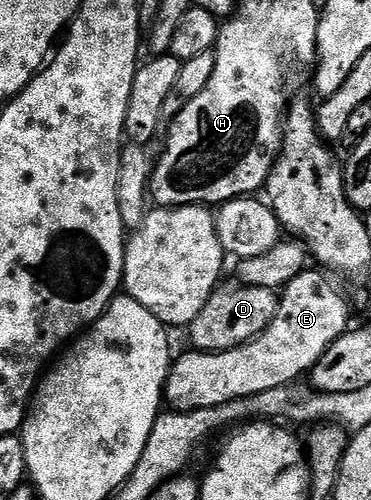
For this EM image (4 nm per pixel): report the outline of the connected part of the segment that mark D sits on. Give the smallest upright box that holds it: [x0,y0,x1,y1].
[186,283,279,353]

